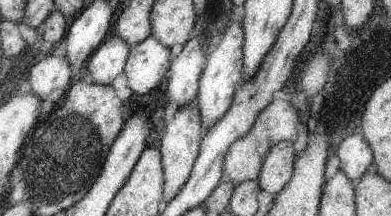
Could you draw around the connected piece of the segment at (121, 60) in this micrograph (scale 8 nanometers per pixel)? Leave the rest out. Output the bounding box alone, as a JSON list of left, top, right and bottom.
[88,35,131,85]

